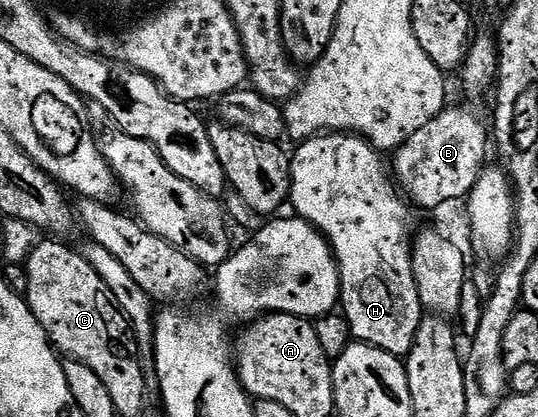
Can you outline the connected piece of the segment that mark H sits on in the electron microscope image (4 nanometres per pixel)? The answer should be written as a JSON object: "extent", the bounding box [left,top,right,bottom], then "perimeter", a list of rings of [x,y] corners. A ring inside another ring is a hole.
{"extent":[289,133,414,356],"perimeter":[[[324,133],[302,140],[296,147],[299,148],[295,155],[293,151],[290,156],[289,207],[331,245],[331,253],[339,266],[338,306],[341,311],[343,307],[343,319],[351,330],[350,338],[387,351],[390,355],[406,356],[414,335],[413,322],[407,316],[407,299],[403,296],[403,274],[406,276],[409,271],[409,240],[413,235],[412,208],[389,182],[384,156],[358,135]]]}

